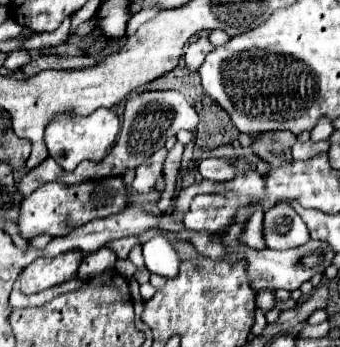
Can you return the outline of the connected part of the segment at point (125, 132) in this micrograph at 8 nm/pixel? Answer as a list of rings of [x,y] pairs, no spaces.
[[[143,91],[137,95],[131,95],[125,103],[125,115],[123,115],[123,125],[121,125],[121,133],[119,133],[119,141],[115,143],[115,147],[109,151],[109,155],[101,161],[101,163],[81,163],[75,171],[71,173],[63,173],[63,169],[59,169],[59,165],[51,159],[43,161],[43,165],[35,167],[33,171],[29,171],[17,191],[27,197],[31,195],[39,185],[49,183],[49,181],[59,181],[63,185],[77,185],[83,181],[91,181],[91,179],[105,179],[105,177],[121,177],[127,169],[137,169],[143,161],[147,161],[147,157],[151,157],[151,153],[155,153],[157,149],[161,149],[165,145],[165,141],[169,137],[173,137],[177,131],[187,129],[193,131],[197,127],[197,111],[187,103],[187,99],[179,93],[179,91]]]

